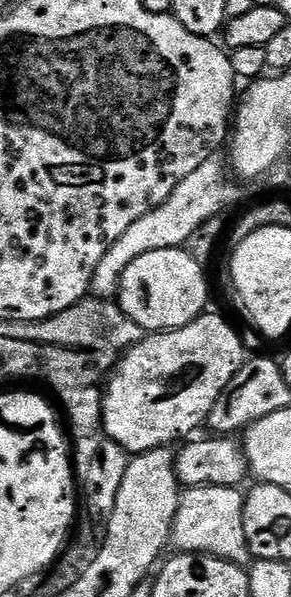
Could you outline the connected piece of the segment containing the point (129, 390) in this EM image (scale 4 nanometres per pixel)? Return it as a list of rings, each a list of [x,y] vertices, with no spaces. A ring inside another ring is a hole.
[[[206,312],[178,330],[142,337],[108,379],[102,410],[104,437],[115,440],[131,456],[188,439],[192,430],[203,426],[215,400],[246,361],[236,328],[221,314]]]

